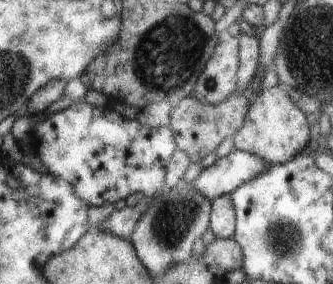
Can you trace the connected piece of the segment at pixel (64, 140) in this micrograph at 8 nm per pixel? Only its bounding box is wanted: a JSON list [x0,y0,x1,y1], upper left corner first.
[33,100,179,207]

